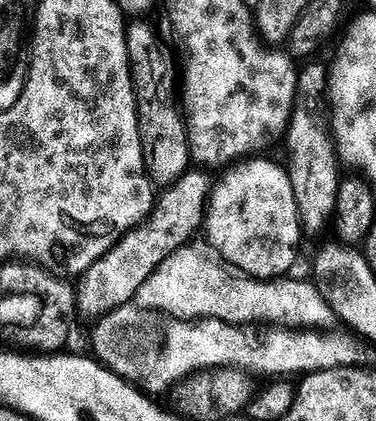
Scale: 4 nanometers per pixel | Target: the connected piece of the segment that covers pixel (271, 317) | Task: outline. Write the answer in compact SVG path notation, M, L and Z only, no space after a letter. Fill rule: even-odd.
M190 244L183 250L178 250L172 255L176 259L176 272L172 278L168 278L170 286L176 288L176 307L188 318L205 318L228 322L230 326L236 326L238 322L246 322L248 326L252 322L266 322L291 329L312 330L319 327L326 316L330 314L327 300L322 296L317 285L310 281L296 280L292 277L279 277L274 280L258 280L243 273L235 264L231 264L223 257L223 253L213 245L196 246Z

